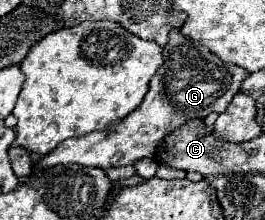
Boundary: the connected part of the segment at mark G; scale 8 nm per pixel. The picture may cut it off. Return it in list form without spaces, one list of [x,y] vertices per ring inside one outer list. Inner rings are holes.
[[[175,28],[169,34],[169,42],[163,46],[163,66],[153,76],[143,102],[127,118],[109,126],[109,130],[91,132],[81,138],[69,138],[67,142],[61,142],[59,148],[35,164],[33,176],[37,176],[39,170],[55,164],[81,164],[105,170],[109,166],[129,166],[135,160],[151,158],[155,156],[159,142],[163,142],[173,128],[179,128],[191,118],[205,118],[211,112],[221,114],[231,102],[233,94],[239,92],[241,82],[247,76],[247,70],[219,60],[217,54],[211,54],[211,50],[207,50],[203,44],[191,40],[189,36],[181,34],[179,28]]]

